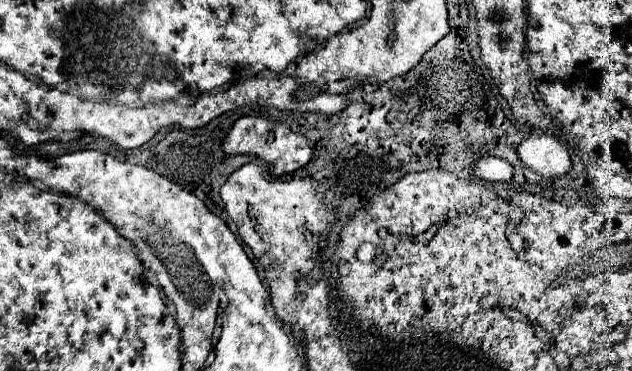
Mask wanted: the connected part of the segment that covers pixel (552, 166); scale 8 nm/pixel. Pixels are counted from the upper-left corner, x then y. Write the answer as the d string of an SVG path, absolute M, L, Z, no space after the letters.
M540 134L524 140L518 146L518 156L524 166L546 178L558 178L572 170L570 154L564 142L550 134Z

